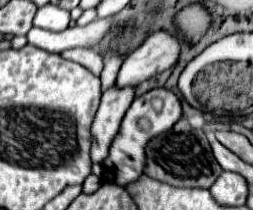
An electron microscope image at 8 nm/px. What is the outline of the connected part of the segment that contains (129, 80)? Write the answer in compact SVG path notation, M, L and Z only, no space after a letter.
M155 32L143 42L141 48L137 48L129 58L125 58L115 84L117 88L139 86L155 74L173 68L177 58L179 40L169 32Z

